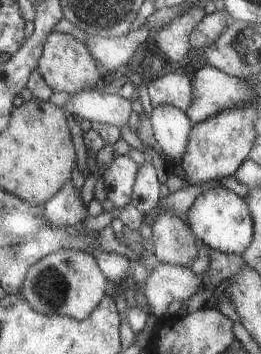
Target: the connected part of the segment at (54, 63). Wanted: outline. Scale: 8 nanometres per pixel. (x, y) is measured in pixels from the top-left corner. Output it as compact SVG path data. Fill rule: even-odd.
M52 31L45 43L38 59L36 71L44 78L54 92L75 93L80 90L89 90L100 85L100 71L96 60L80 40L71 34Z

